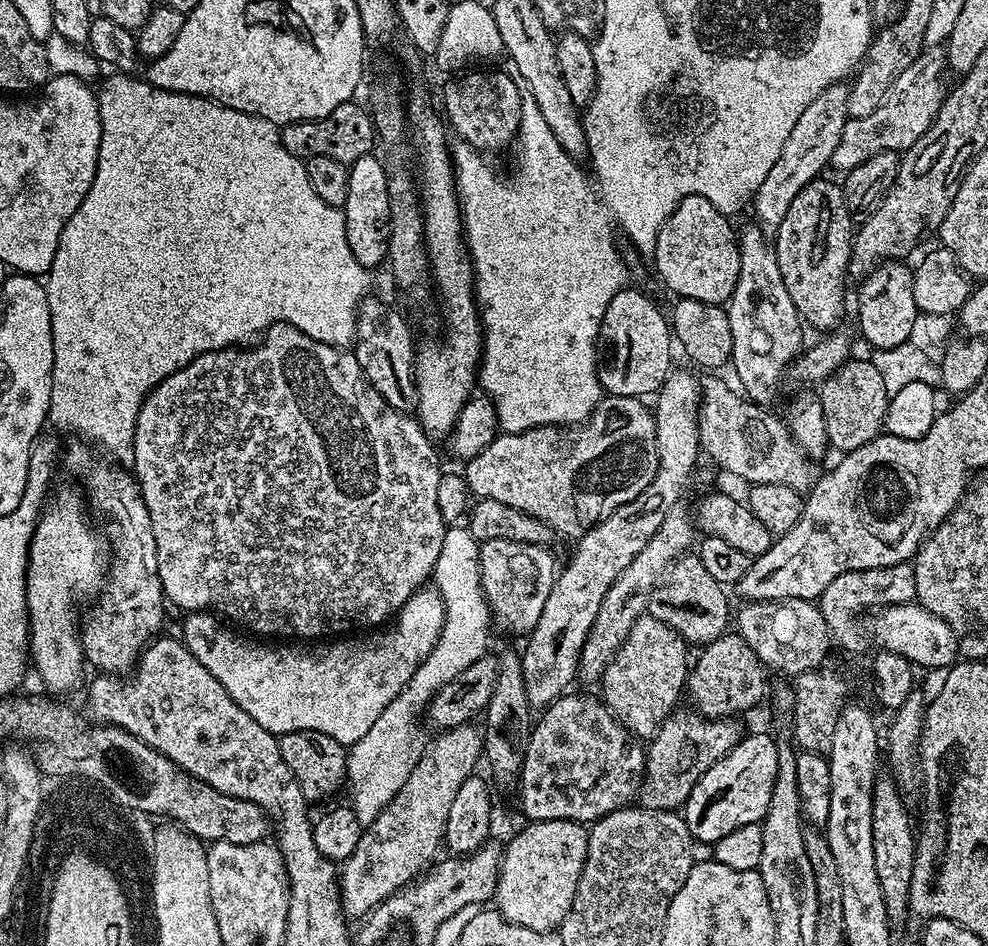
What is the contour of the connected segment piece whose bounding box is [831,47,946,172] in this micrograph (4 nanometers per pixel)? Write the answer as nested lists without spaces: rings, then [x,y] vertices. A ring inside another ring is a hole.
[[[941,47],[928,48],[918,59],[906,68],[898,78],[891,93],[878,106],[874,113],[865,118],[852,118],[843,128],[842,138],[832,155],[831,165],[841,172],[847,172],[861,165],[874,154],[882,152],[905,152],[929,129],[941,108],[946,95],[940,72],[945,71],[946,56]]]

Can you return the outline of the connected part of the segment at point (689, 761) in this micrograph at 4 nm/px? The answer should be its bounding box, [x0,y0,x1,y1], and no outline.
[639,710,741,812]

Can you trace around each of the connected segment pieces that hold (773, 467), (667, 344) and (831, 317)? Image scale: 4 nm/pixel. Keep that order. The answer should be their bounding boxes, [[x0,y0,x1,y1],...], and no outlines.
[[700,374,818,494],[596,286,674,398],[774,178,854,330]]

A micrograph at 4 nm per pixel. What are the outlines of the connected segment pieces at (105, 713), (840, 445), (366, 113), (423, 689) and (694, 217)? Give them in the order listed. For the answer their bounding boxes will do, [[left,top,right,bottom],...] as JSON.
[[88,635,300,806],[818,358,890,453],[280,102,377,166],[347,526,490,825],[654,196,740,305]]

